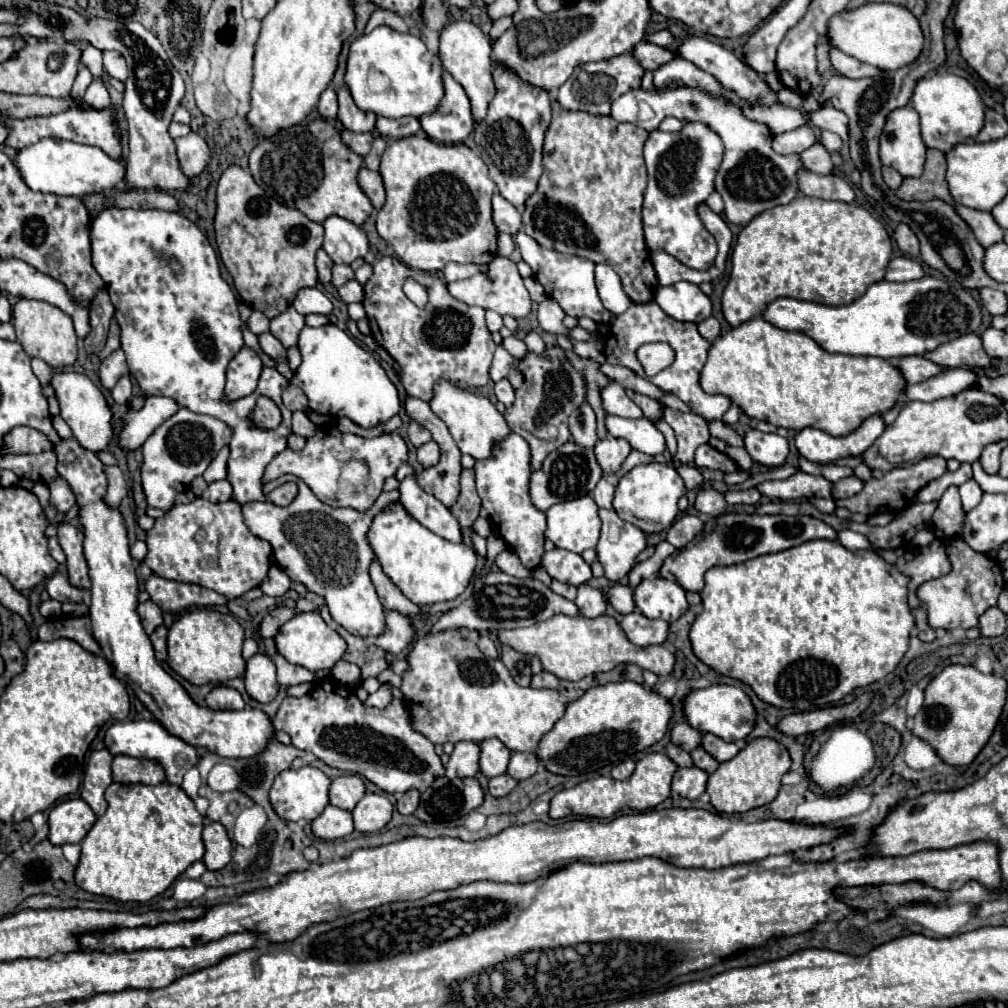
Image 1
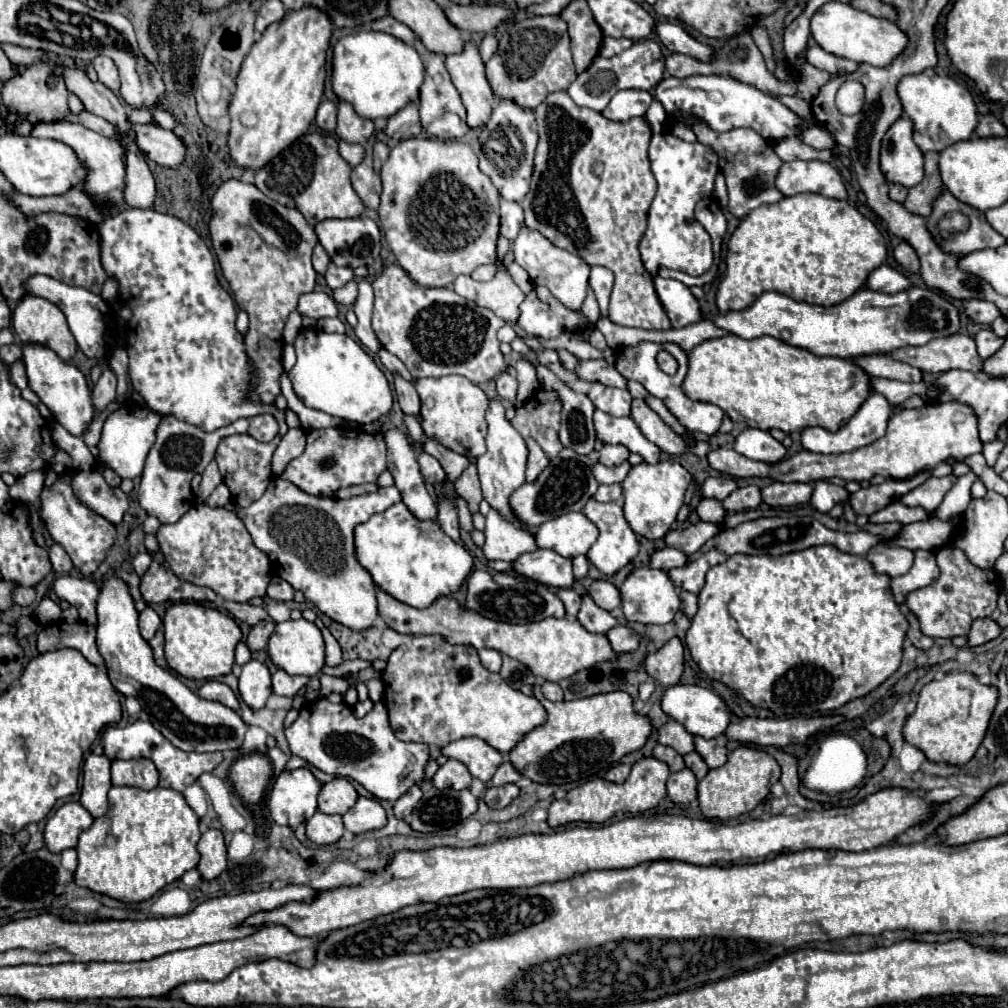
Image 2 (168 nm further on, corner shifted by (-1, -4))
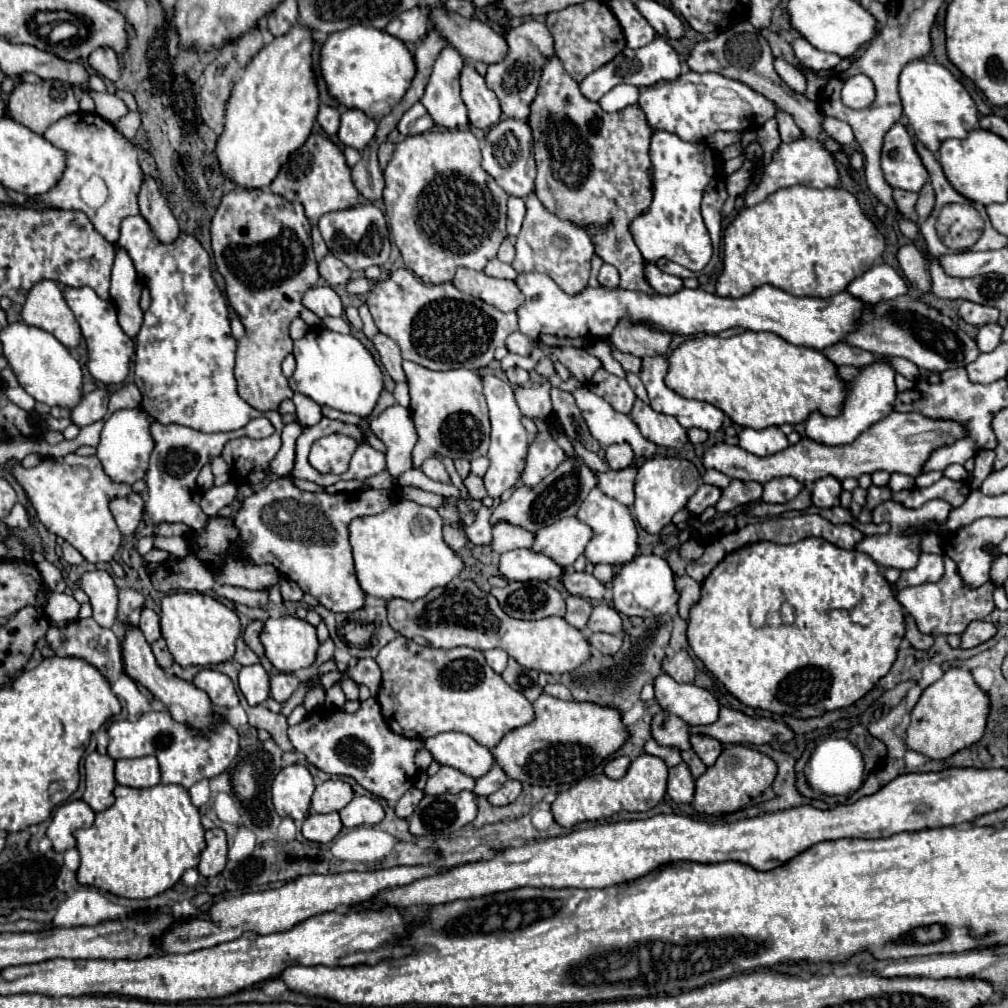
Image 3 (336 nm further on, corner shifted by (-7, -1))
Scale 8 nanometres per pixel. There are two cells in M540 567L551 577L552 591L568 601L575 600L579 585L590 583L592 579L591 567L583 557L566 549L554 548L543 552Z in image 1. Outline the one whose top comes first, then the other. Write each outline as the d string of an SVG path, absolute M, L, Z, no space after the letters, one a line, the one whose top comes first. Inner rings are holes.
M554 548L543 552L540 567L545 569L551 579L575 587L582 583L590 583L592 579L591 567L585 563L583 557L566 549Z
M552 579L550 588L554 593L565 597L568 601L574 601L578 592L578 587L575 587L575 585L561 583L561 581L557 581L556 579Z

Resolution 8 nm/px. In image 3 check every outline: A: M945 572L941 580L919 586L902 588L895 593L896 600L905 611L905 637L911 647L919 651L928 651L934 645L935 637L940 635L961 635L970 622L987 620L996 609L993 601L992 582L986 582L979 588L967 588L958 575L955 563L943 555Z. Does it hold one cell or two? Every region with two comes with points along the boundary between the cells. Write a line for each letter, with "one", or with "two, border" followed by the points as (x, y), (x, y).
A: two, border (905, 613), (914, 620), (915, 625), (922, 632), (934, 637)

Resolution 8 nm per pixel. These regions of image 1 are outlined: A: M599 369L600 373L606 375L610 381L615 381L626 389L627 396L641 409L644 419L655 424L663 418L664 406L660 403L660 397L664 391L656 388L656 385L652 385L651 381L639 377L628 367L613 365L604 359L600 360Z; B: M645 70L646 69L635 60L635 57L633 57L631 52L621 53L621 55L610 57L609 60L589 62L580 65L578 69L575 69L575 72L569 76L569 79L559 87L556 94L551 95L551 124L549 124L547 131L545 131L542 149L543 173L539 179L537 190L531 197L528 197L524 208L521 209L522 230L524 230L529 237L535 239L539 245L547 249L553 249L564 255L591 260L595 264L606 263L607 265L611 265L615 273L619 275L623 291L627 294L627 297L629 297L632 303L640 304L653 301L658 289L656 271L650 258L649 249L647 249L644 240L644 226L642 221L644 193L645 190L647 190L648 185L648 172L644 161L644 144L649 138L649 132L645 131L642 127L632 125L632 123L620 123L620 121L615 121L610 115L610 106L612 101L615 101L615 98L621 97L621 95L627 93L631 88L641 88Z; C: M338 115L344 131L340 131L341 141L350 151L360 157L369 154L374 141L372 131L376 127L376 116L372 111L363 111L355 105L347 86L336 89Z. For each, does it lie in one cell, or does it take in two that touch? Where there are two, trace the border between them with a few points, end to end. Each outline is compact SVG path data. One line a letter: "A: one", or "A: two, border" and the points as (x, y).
A: two, border (626, 390), (634, 390), (659, 400)
B: two, border (555, 95), (556, 100), (566, 110), (584, 110), (599, 115), (609, 114)
C: two, border (344, 130), (357, 132), (370, 132)

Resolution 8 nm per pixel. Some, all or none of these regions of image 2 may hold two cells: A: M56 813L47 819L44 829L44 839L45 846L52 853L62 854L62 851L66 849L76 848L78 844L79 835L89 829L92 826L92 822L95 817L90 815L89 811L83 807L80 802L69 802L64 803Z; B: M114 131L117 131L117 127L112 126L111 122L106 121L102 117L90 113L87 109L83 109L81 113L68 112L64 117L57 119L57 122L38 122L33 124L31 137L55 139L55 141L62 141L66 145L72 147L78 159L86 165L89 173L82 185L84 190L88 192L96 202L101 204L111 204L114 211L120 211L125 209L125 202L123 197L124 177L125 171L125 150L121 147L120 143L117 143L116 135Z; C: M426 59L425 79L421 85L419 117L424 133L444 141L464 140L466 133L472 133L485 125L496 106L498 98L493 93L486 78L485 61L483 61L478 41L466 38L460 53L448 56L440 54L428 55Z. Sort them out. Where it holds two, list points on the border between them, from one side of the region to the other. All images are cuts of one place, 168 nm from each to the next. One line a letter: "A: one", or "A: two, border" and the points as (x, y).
A: one
B: two, border (57, 122), (67, 121), (83, 124), (105, 136), (115, 139)
C: two, border (446, 56), (444, 59), (445, 69), (465, 109), (466, 122), (473, 129)

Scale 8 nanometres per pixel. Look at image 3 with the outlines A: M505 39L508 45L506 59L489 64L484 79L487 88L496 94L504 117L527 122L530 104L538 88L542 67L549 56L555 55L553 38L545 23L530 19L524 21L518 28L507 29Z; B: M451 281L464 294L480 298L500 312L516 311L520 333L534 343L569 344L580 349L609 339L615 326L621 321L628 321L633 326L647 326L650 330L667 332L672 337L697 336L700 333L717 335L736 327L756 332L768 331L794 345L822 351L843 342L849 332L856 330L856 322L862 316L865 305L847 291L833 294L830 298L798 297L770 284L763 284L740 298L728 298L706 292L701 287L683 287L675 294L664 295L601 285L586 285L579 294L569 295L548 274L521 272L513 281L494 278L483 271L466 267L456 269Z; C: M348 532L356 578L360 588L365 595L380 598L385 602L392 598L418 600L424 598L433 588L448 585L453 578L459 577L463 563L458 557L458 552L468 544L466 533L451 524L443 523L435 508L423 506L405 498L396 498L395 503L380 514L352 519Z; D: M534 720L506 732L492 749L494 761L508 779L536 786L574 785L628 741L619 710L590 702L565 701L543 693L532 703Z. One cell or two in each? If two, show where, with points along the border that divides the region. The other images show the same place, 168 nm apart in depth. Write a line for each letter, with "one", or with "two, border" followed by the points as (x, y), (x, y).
A: one
B: two, border (514, 281), (523, 297), (523, 301), (516, 311)
C: two, border (443, 523), (443, 541), (457, 553)
D: one

